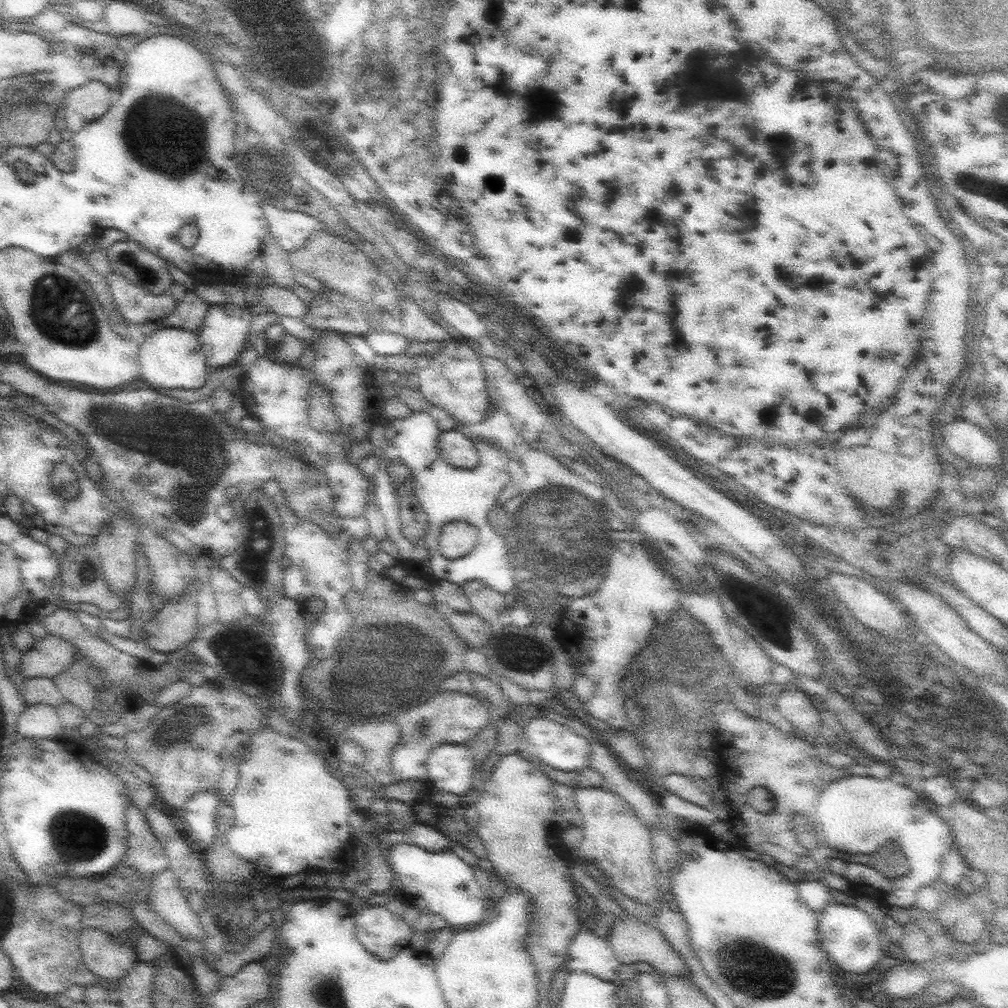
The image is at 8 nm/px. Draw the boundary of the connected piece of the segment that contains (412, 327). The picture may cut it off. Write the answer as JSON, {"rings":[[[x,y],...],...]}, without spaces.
{"rings":[[[411,298],[401,300],[401,316],[403,316],[403,336],[411,342],[447,342],[451,340],[451,330],[441,328],[433,322],[433,316],[427,308],[417,306]]]}

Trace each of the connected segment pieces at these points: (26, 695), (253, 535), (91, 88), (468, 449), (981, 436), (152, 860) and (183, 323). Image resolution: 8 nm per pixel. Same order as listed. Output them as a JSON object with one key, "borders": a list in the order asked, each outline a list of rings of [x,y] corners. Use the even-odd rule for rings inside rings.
{"borders":[[[[29,678],[23,688],[21,688],[25,706],[35,706],[35,704],[47,704],[51,708],[59,708],[63,704],[63,696],[55,684],[53,678]]],[[[257,488],[249,494],[243,504],[243,522],[241,522],[241,544],[227,558],[219,558],[223,570],[227,570],[241,586],[253,586],[261,592],[265,602],[277,602],[285,596],[283,574],[285,574],[285,534],[279,512],[275,504],[265,498],[263,488]]],[[[89,82],[85,86],[71,90],[63,104],[65,104],[67,130],[75,134],[109,108],[111,104],[109,88],[103,82]]],[[[445,430],[439,436],[439,456],[455,468],[473,468],[477,466],[477,448],[469,436],[457,430]]],[[[949,422],[941,426],[941,434],[949,450],[977,466],[999,466],[1001,450],[997,442],[979,426],[969,422]]],[[[133,802],[127,806],[125,824],[129,830],[127,832],[127,842],[129,842],[127,866],[139,872],[143,878],[149,878],[169,868],[167,854],[163,846],[159,844],[159,840],[155,838],[155,834],[151,832],[145,820],[145,812],[137,808]]],[[[187,290],[185,294],[179,294],[177,306],[165,318],[165,324],[171,328],[185,328],[195,334],[197,328],[203,324],[207,310],[209,310],[209,304],[203,302],[201,298],[197,298],[193,290]]]]}

